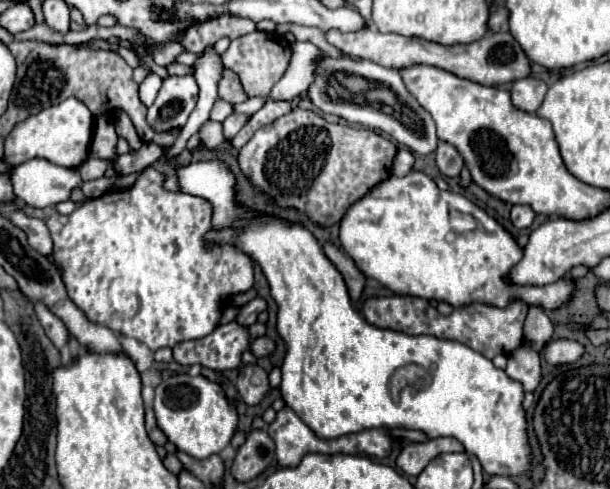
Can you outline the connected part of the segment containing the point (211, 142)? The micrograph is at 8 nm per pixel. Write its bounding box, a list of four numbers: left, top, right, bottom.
[187,120,225,150]

